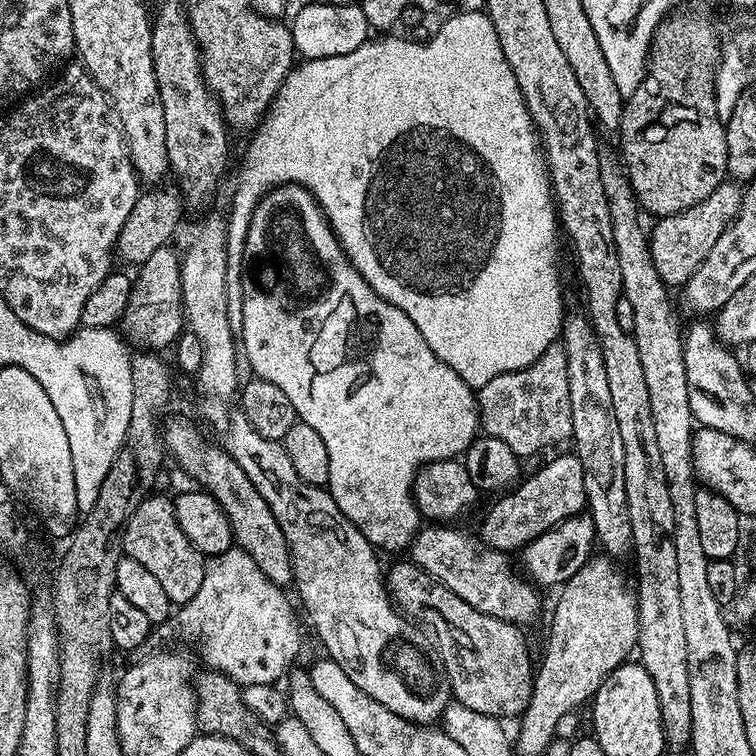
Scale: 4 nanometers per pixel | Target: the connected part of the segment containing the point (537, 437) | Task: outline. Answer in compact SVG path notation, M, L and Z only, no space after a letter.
M563 343L552 344L533 364L522 370L490 378L490 382L478 390L478 407L481 429L487 435L506 442L519 458L532 456L563 440L571 441L570 382L566 378Z

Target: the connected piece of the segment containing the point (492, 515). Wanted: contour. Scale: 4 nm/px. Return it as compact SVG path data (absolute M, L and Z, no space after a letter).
M574 454L556 456L545 468L538 469L533 476L525 475L515 487L496 499L500 498L493 502L492 509L485 514L484 525L478 529L478 535L488 547L512 554L515 548L527 548L534 538L585 511L586 486L582 462Z

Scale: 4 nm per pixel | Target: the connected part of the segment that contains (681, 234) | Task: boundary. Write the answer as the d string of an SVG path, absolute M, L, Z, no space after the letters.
M725 182L719 184L710 194L710 198L702 198L698 206L690 206L690 210L666 216L655 221L650 228L650 247L652 261L662 282L669 289L679 289L706 262L710 250L714 250L714 242L722 238L724 231L731 226L732 221L740 215L742 188L739 183Z

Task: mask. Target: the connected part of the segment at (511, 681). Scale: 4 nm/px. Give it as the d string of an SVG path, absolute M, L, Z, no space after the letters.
M411 562L396 564L392 569L387 569L386 587L401 612L409 617L417 616L412 618L417 621L425 620L432 627L432 632L436 635L436 648L440 651L439 663L448 681L451 699L455 703L470 710L478 710L478 714L497 718L505 718L504 716L516 718L523 714L532 698L534 656L532 660L531 654L528 653L528 644L520 633L523 631L517 625L498 618L490 618L490 614L474 610L470 602L462 602L458 594L442 586L433 576L426 574L417 564Z

